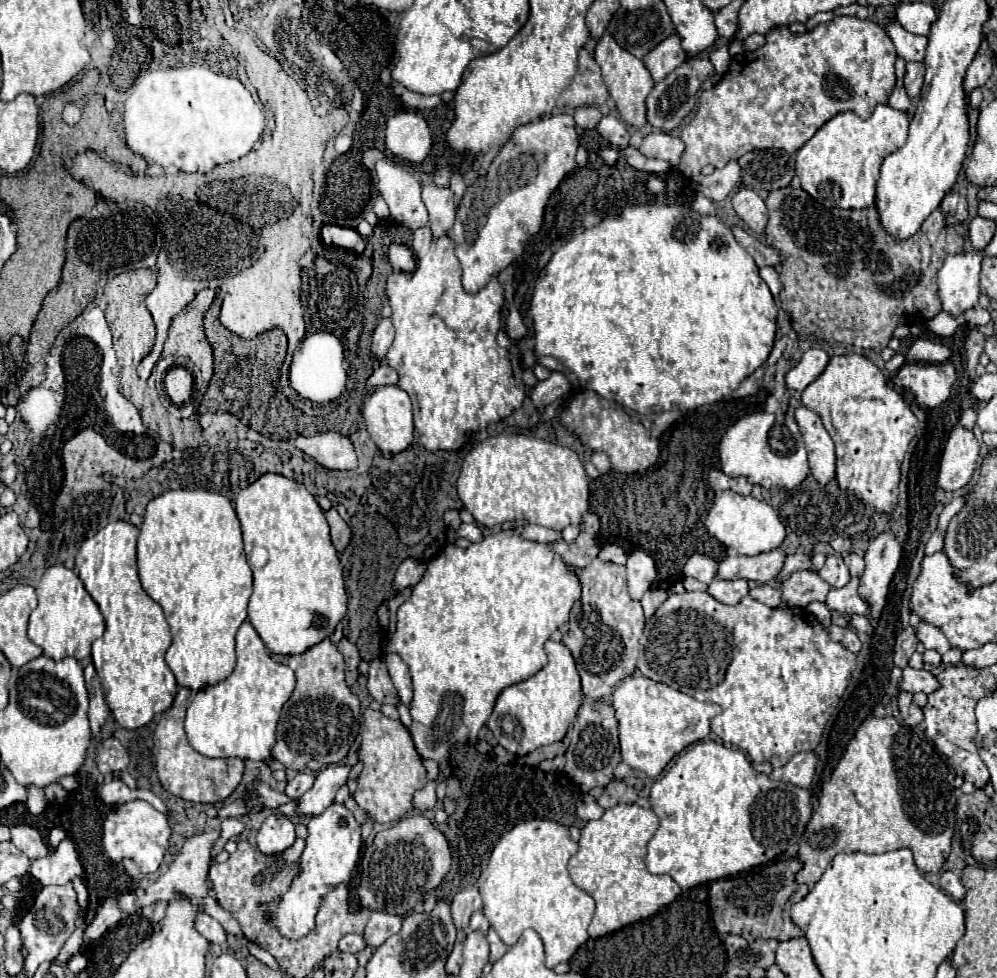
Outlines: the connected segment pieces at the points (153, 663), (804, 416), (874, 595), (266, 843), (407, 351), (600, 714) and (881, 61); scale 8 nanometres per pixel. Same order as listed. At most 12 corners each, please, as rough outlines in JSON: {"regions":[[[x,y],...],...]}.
{"regions":[[[138,527],[76,553],[106,621],[92,661],[124,729],[166,711],[176,679],[162,607],[140,587]],[[800,405],[796,421],[812,475],[834,477],[834,443],[812,409]],[[880,533],[864,555],[860,595],[872,619],[886,603],[898,569],[902,543]],[[278,813],[264,819],[256,843],[266,855],[296,841],[294,823]],[[414,231],[386,283],[386,361],[428,451],[526,397],[496,343],[504,287],[462,287],[450,235]],[[586,701],[572,727],[564,773],[604,787],[620,763],[612,705]],[[874,21],[772,27],[682,129],[680,171],[796,153],[896,81]]]}

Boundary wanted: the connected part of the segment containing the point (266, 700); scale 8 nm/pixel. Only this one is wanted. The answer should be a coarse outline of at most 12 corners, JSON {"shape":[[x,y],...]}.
{"shape":[[254,627],[236,669],[194,695],[186,735],[204,757],[264,761],[296,687]]}

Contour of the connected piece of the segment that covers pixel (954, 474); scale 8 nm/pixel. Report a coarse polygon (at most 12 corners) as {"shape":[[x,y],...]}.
{"shape":[[956,425],[946,441],[938,485],[946,493],[972,481],[980,449]]}

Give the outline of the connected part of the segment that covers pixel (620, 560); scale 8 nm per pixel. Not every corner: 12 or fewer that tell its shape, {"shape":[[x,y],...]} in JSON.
{"shape":[[605,544],[598,557],[605,562],[624,565],[628,555],[617,544]]}

